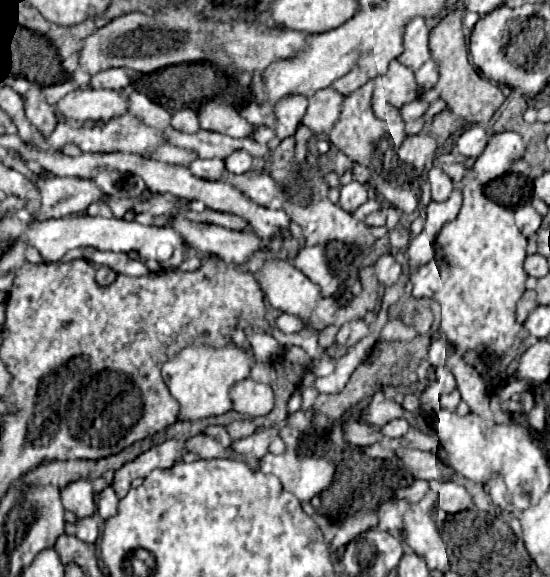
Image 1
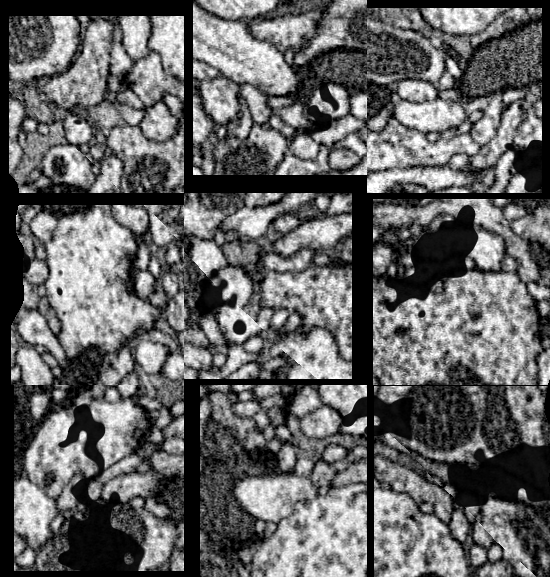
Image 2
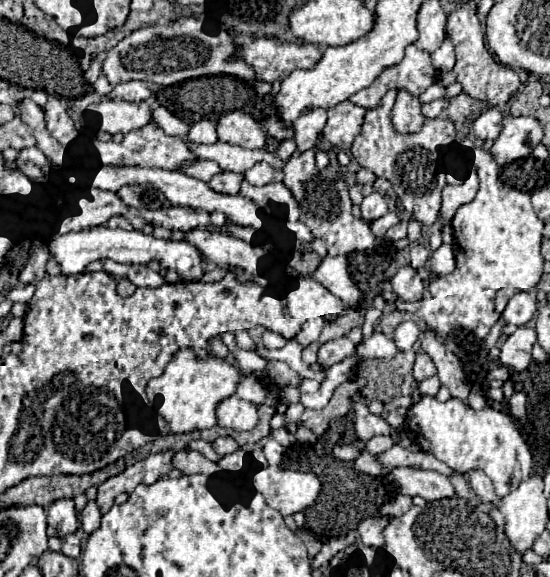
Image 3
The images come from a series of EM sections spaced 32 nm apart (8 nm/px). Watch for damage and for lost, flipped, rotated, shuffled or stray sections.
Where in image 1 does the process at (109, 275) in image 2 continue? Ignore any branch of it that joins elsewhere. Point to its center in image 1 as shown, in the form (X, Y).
(474, 305)

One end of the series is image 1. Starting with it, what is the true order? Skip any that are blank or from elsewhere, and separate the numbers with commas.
1, 3, 2

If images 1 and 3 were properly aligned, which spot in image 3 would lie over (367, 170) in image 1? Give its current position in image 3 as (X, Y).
(387, 182)

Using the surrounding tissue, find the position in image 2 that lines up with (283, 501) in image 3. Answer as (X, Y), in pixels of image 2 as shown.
(275, 509)

